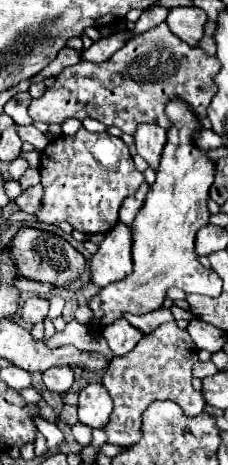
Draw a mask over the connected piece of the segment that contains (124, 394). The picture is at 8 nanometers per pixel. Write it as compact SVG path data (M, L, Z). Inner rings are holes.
M176 322L158 326L154 332L144 336L140 344L130 354L116 356L104 376L102 384L113 400L114 408L104 428L108 444L128 448L140 440L142 412L150 406L152 400L176 400L188 416L196 416L204 410L204 398L190 384L192 366L198 362L198 350L186 330L180 330Z

